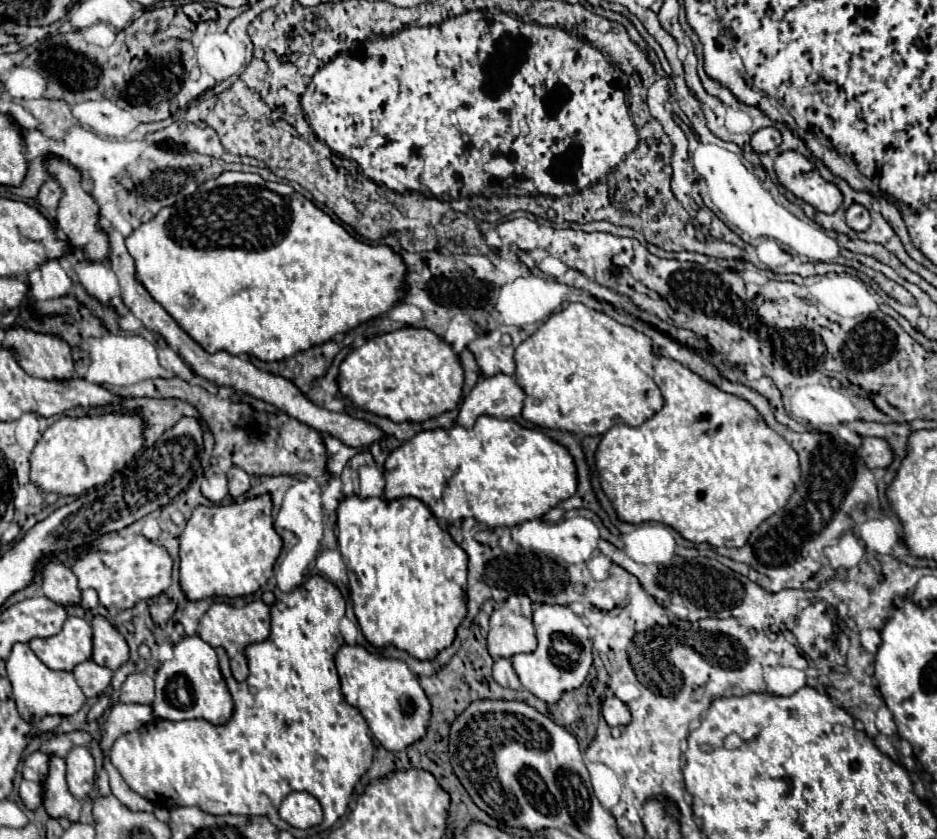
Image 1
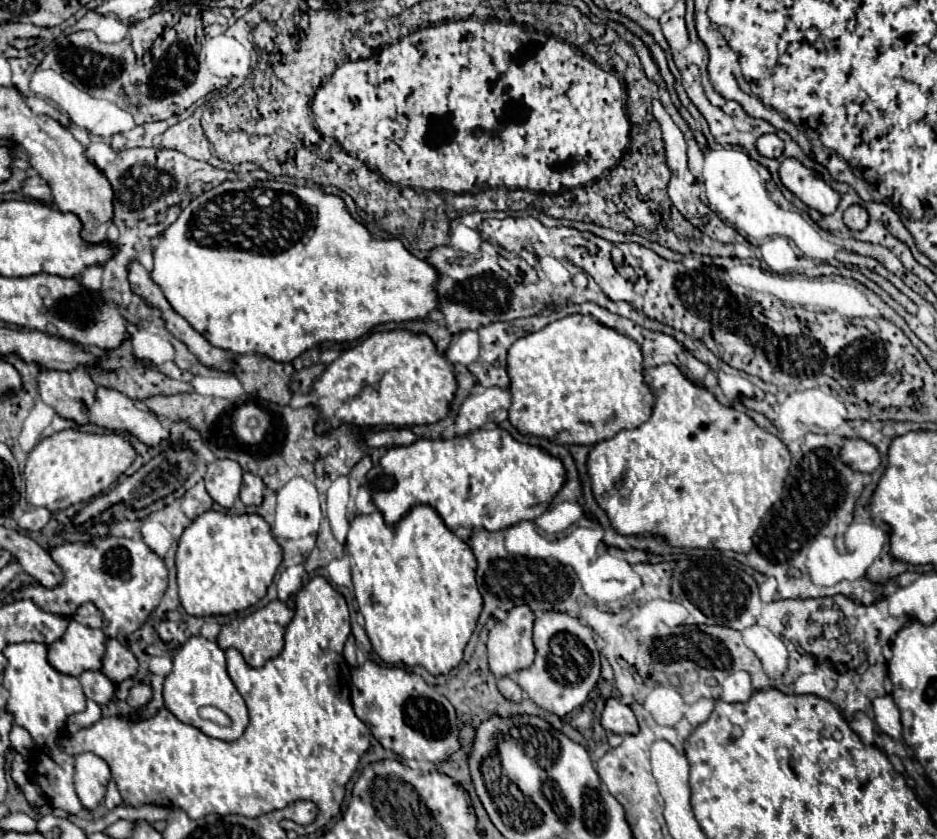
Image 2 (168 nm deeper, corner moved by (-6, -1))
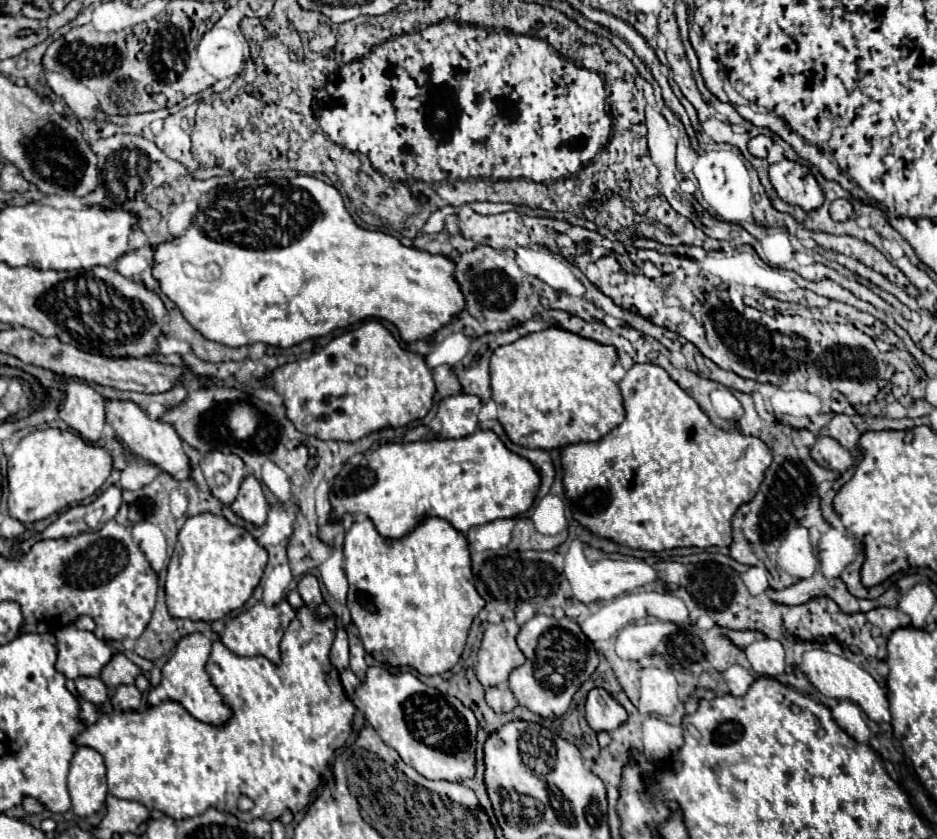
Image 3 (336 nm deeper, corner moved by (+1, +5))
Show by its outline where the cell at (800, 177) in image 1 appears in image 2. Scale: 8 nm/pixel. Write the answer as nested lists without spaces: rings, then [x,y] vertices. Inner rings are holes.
[[[786,158],[780,164],[780,180],[808,208],[820,214],[832,214],[840,202],[840,196],[814,170],[808,170],[794,158]]]

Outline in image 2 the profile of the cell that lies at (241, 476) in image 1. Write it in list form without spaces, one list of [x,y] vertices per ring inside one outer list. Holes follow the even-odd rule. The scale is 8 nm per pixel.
[[[246,472],[244,474],[244,484],[240,488],[240,500],[246,506],[260,506],[262,504],[262,496],[264,496],[264,488],[266,486],[258,476]]]

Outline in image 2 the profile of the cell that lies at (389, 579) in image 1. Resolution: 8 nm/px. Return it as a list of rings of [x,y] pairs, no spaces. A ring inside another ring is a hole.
[[[414,506],[396,526],[386,526],[380,512],[356,516],[346,538],[352,582],[358,608],[366,620],[366,634],[374,652],[388,664],[422,666],[432,676],[448,674],[462,662],[464,648],[482,612],[482,596],[476,586],[476,558],[430,506]]]

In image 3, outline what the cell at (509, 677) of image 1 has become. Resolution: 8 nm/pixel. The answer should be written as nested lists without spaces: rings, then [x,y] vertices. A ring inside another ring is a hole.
[[[505,686],[487,688],[485,700],[495,712],[511,712],[517,706],[517,700],[515,700],[513,692],[509,688],[505,688]]]

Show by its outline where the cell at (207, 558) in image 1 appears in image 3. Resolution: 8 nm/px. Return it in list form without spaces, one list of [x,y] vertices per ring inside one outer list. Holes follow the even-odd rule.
[[[211,512],[197,514],[185,520],[183,528],[179,530],[177,544],[167,568],[167,608],[169,614],[175,618],[189,618],[189,620],[219,620],[235,608],[241,608],[251,596],[255,586],[259,584],[263,570],[267,564],[267,550],[257,544],[257,540],[241,526],[231,524],[225,516],[217,516]]]

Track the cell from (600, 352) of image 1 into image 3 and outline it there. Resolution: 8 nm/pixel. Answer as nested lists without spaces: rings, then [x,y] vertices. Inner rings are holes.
[[[551,326],[541,332],[531,332],[507,346],[499,346],[491,356],[491,388],[503,424],[511,442],[527,448],[553,450],[577,442],[597,442],[611,428],[625,420],[625,406],[619,384],[607,372],[619,362],[617,348],[573,334],[565,328]]]

